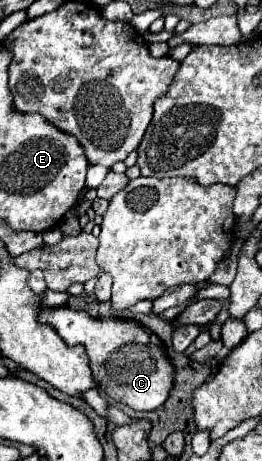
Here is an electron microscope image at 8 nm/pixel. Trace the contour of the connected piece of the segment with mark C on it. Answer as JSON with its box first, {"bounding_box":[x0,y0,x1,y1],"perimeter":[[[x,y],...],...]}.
{"bounding_box":[42,307,174,411],"perimeter":[[[56,307],[42,311],[42,323],[56,327],[58,335],[68,345],[84,345],[90,357],[92,375],[104,391],[120,403],[130,405],[134,411],[154,411],[166,403],[174,387],[174,365],[164,349],[150,341],[150,333],[136,321],[124,321],[114,317],[90,317],[86,311],[74,311],[70,307]]]}

